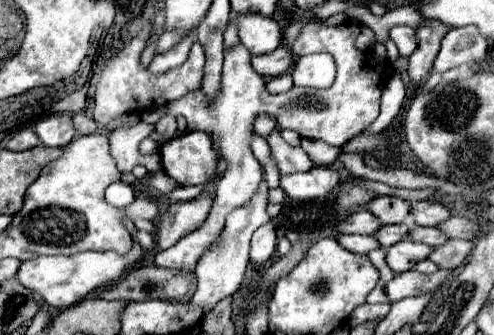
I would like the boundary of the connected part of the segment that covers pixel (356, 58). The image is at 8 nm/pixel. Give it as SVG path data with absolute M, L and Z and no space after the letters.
M318 18L312 19L302 29L300 42L296 40L291 47L295 57L317 52L328 52L338 62L338 78L336 84L328 90L312 90L312 88L292 88L284 94L272 96L262 76L258 76L250 66L250 52L236 44L232 50L224 52L224 68L222 68L222 84L216 94L216 98L206 98L202 90L188 92L184 98L174 100L168 104L168 116L162 118L156 124L156 132L166 138L170 138L170 132L174 132L174 116L182 114L188 120L188 130L202 130L212 136L218 136L220 154L228 162L226 172L218 180L216 198L212 204L212 210L208 214L208 220L204 226L196 232L192 232L188 238L182 238L174 248L166 252L158 252L154 258L156 266L162 268L174 268L184 272L194 272L194 266L198 264L198 258L214 246L214 240L218 240L218 234L222 232L222 226L226 222L226 216L236 210L238 206L250 204L250 198L256 194L258 186L263 179L263 168L252 154L250 140L254 130L254 118L256 114L270 114L276 118L278 126L298 132L302 138L312 140L324 140L330 146L342 146L348 140L352 140L356 134L360 134L368 124L372 124L378 118L380 112L380 96L394 74L404 74L408 70L408 58L398 58L394 64L390 60L378 60L372 56L370 50L358 50L354 40L360 34L360 26L356 22L342 22L338 26L322 26Z

